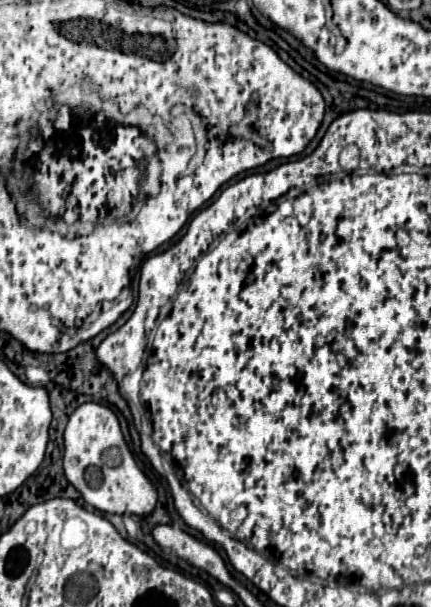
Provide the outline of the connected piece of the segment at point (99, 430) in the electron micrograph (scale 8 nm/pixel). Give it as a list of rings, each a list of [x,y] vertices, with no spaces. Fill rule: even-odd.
[[[79,405],[65,427],[63,469],[67,481],[81,493],[85,503],[103,513],[147,517],[157,507],[157,489],[137,467],[119,427],[119,419],[107,405]]]

